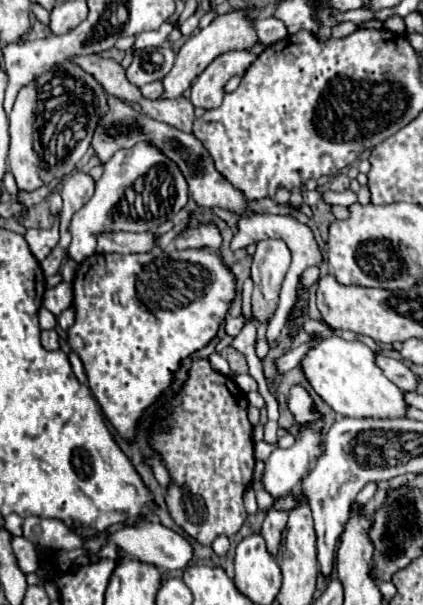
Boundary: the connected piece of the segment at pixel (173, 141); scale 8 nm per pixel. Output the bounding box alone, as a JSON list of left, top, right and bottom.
[90,97,313,218]

